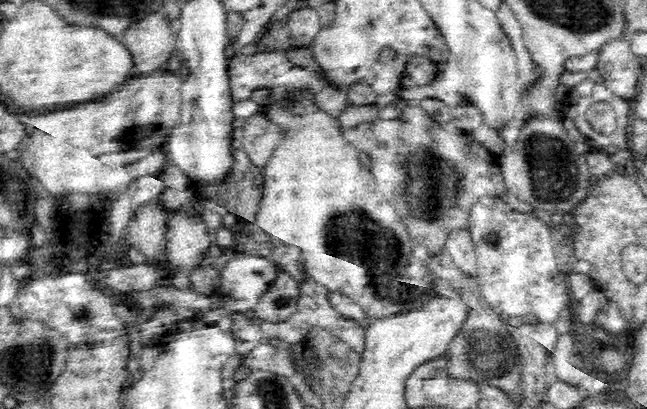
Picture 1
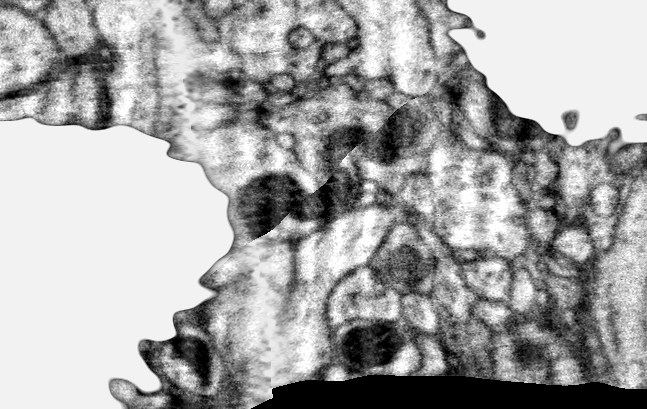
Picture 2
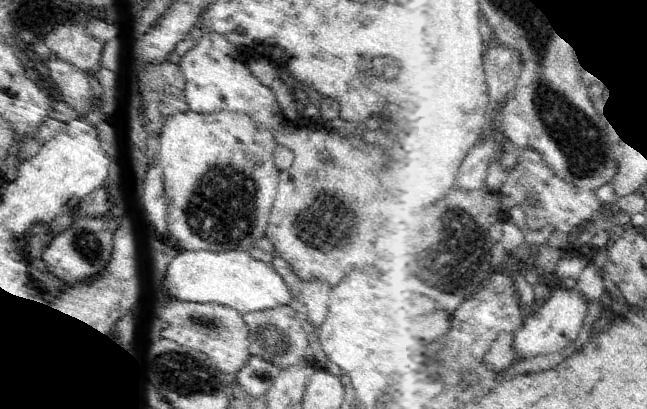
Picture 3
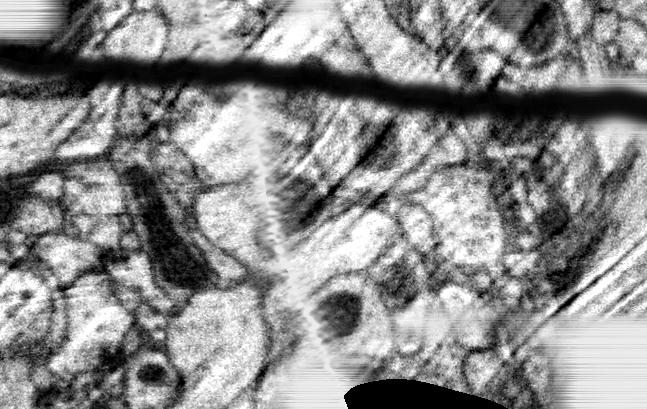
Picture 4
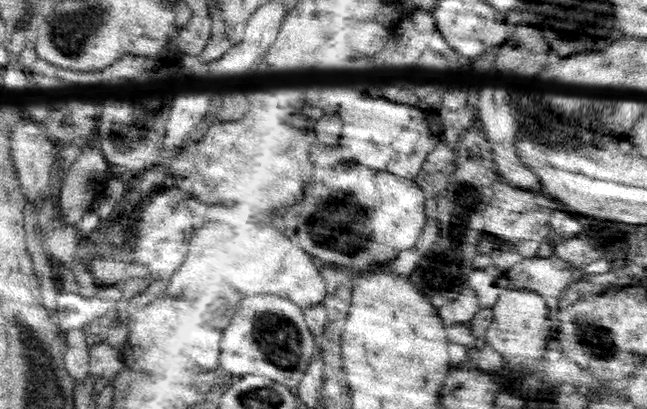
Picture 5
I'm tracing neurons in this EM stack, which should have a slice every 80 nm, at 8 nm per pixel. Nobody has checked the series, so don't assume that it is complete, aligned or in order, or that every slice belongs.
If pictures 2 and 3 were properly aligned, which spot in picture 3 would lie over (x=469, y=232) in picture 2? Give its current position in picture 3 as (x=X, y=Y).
(x=342, y=348)

